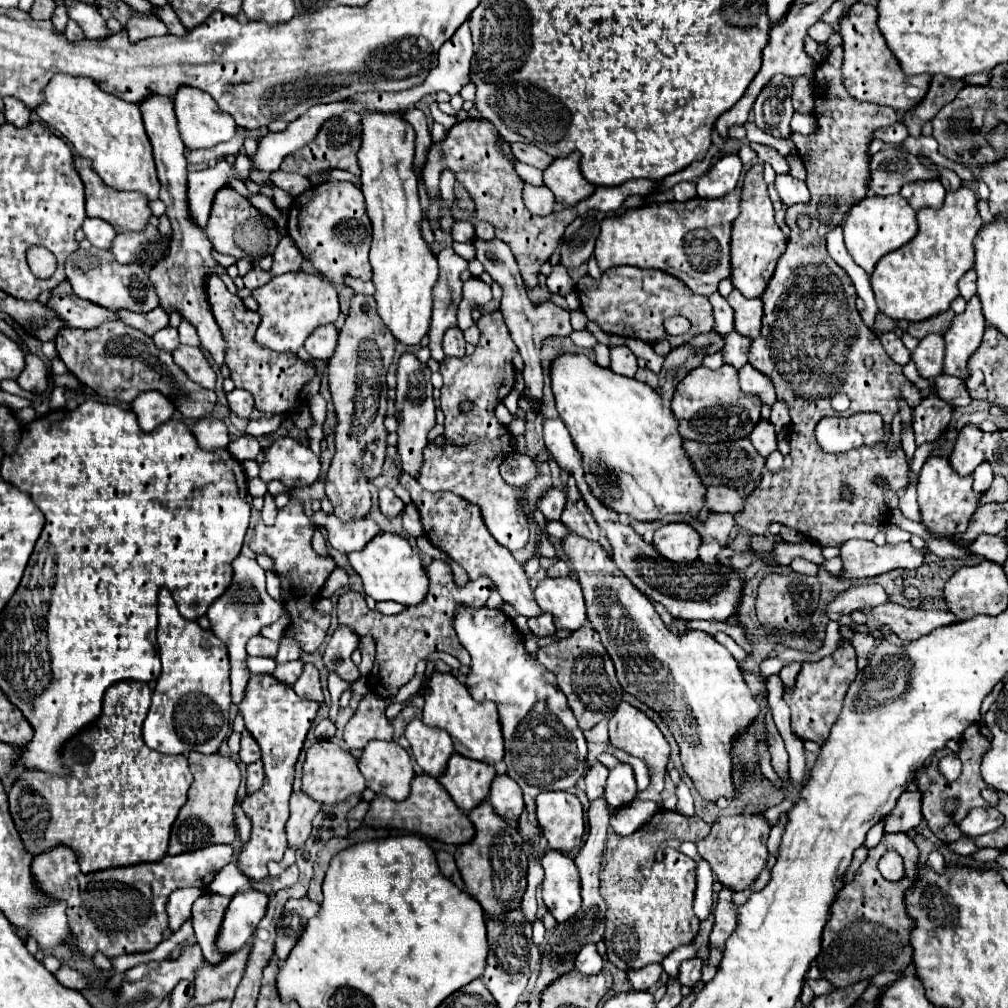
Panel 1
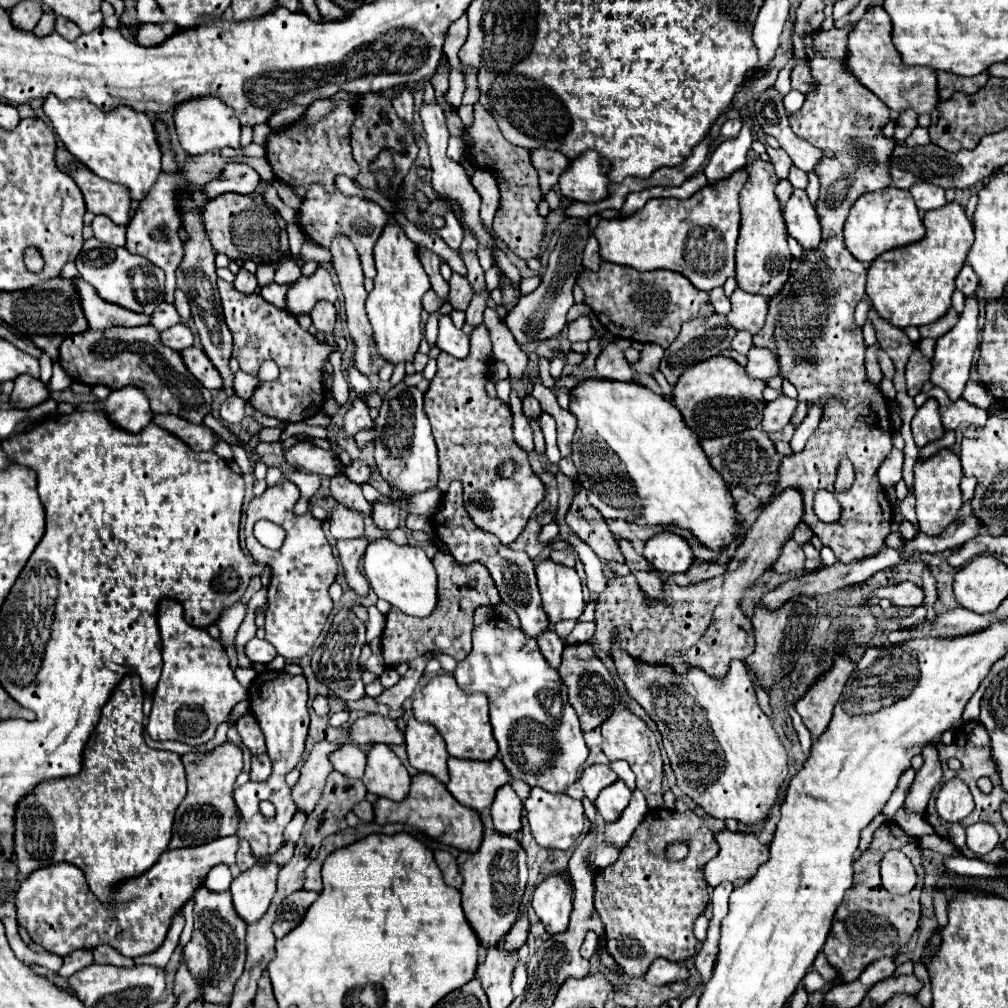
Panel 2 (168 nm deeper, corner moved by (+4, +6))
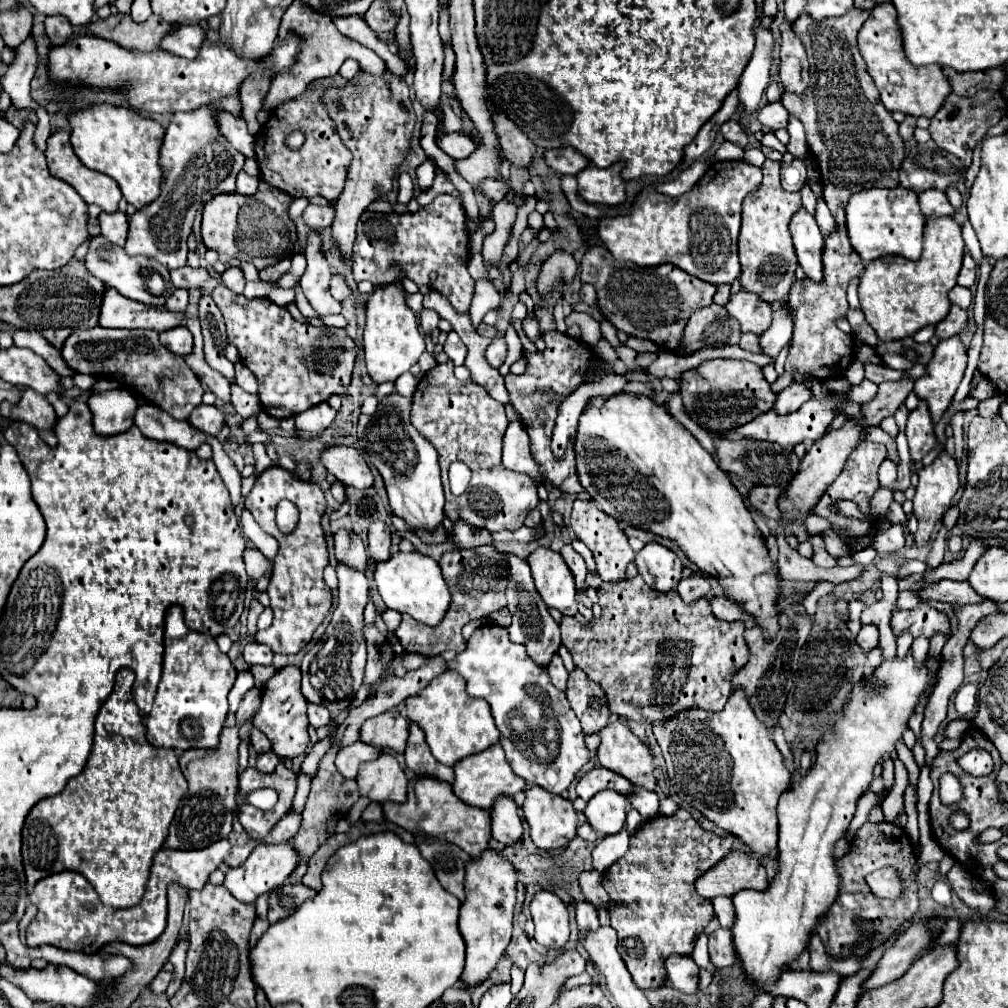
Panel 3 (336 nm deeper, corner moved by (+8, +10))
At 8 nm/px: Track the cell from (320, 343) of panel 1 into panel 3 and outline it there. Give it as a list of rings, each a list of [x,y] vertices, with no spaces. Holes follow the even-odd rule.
[[[310,232],[308,234],[308,244],[304,250],[304,256],[308,260],[306,272],[300,280],[300,286],[310,302],[310,306],[316,310],[316,314],[328,316],[328,314],[340,314],[340,302],[334,300],[328,292],[328,278],[332,276],[330,266],[320,250],[320,234]]]

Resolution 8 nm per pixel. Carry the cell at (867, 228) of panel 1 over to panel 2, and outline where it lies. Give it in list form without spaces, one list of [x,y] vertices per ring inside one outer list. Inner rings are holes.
[[[894,186],[860,196],[860,200],[856,200],[856,204],[850,208],[850,214],[844,224],[846,248],[856,260],[864,264],[870,264],[888,250],[914,244],[922,238],[924,238],[924,224],[910,192]]]

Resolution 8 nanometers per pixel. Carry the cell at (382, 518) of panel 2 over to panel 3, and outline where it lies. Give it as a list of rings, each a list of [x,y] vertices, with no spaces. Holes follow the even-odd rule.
[[[376,520],[370,524],[368,530],[368,552],[370,556],[380,562],[390,556],[390,528],[386,522]]]

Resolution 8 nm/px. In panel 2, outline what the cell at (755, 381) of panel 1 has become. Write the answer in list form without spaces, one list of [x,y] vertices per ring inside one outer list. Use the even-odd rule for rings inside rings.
[[[754,346],[748,352],[746,372],[758,380],[770,380],[778,374],[778,356],[774,356],[774,352],[770,352],[768,348]]]

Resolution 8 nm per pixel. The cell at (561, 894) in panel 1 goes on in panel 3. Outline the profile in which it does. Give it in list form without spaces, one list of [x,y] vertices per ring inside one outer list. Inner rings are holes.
[[[540,890],[530,902],[530,912],[536,924],[534,938],[546,948],[564,948],[570,936],[566,904],[554,892]]]

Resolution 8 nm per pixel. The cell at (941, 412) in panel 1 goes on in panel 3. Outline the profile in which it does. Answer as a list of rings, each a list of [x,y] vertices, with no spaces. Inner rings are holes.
[[[924,400],[908,416],[906,438],[908,438],[908,446],[910,446],[910,456],[914,462],[920,462],[936,444],[934,424],[932,424],[932,418],[930,418],[930,412],[928,412]]]

